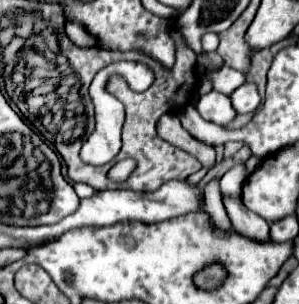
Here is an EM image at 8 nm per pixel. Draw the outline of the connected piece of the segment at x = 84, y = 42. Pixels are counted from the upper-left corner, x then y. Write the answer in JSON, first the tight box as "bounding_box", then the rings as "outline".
{"bounding_box":[65,22,97,47],"outline":[[[66,22],[66,25],[65,31],[75,45],[80,47],[89,47],[93,46],[97,42],[97,38],[91,36],[91,34],[89,34],[87,30],[81,26],[81,24]]]}

